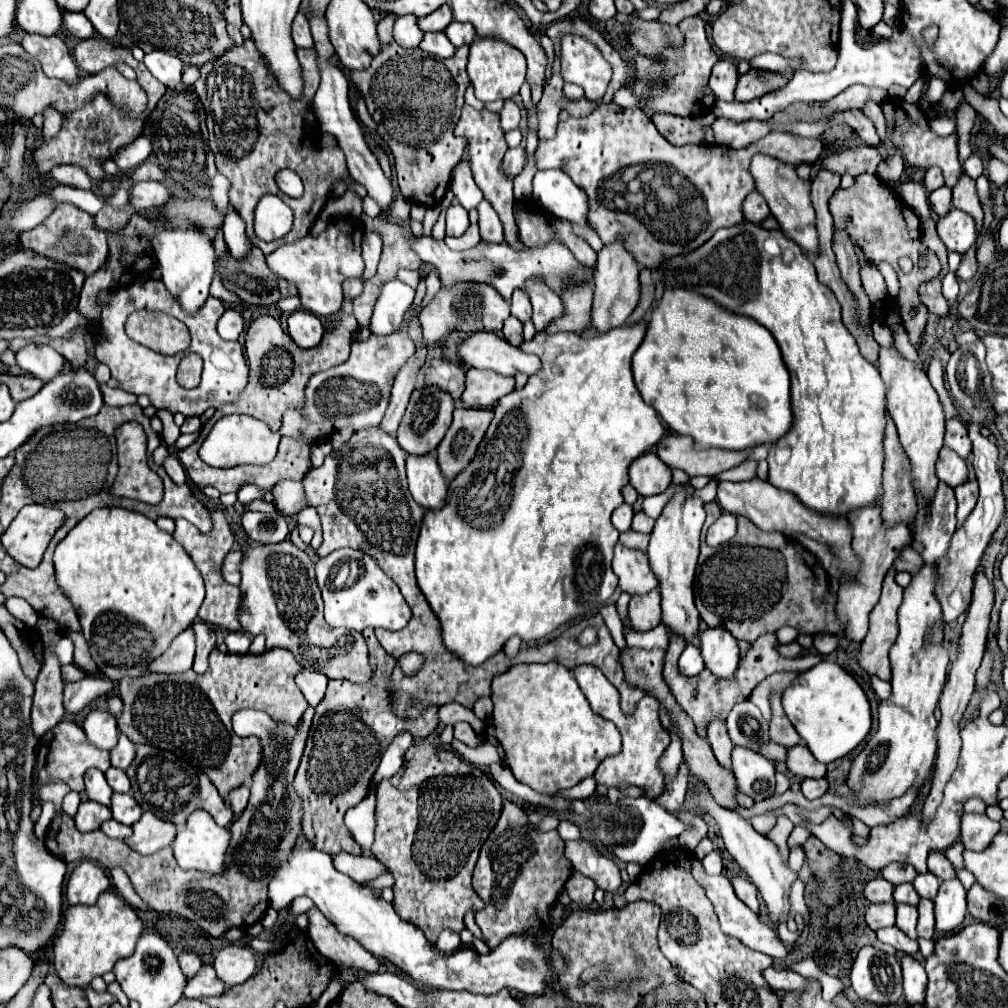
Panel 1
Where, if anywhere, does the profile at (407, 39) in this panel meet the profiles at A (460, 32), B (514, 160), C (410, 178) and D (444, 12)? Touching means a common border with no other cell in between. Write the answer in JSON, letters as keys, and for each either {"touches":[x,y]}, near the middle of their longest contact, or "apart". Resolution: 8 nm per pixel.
{"A":"apart","B":"apart","C":{"touches":[395,39]},"D":{"touches":[418,26]}}

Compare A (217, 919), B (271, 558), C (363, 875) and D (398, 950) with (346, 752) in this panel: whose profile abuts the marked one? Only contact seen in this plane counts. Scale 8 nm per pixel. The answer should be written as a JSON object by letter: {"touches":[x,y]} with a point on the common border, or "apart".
{"A":{"touches":[296,772]},"B":{"touches":[368,661]},"C":{"touches":[347,852]},"D":{"touches":[318,848]}}

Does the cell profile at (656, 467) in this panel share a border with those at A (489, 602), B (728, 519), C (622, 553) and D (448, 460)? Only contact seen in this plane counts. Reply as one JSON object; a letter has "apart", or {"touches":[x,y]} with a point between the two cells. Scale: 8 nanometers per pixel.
{"A":{"touches":[633,460]},"B":"apart","C":"apart","D":"apart"}

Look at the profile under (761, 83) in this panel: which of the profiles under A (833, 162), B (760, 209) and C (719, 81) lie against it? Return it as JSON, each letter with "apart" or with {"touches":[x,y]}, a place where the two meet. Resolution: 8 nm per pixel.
{"A":"apart","B":"apart","C":{"touches":[735,87]}}

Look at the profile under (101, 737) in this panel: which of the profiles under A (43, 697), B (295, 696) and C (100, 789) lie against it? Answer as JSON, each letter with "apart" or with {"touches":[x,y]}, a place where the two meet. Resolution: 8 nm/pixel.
{"A":"apart","B":{"touches":[117,725]},"C":"apart"}

